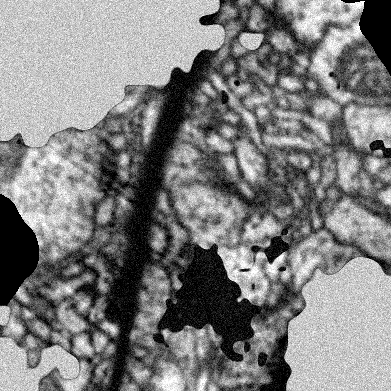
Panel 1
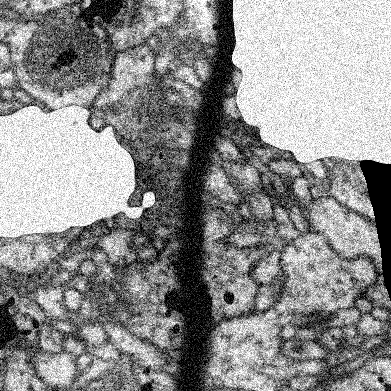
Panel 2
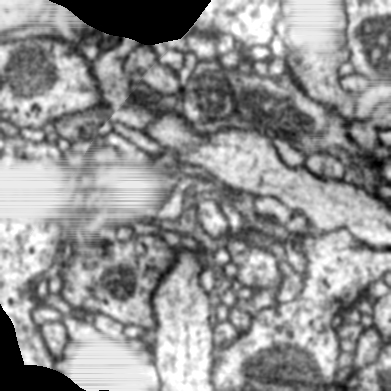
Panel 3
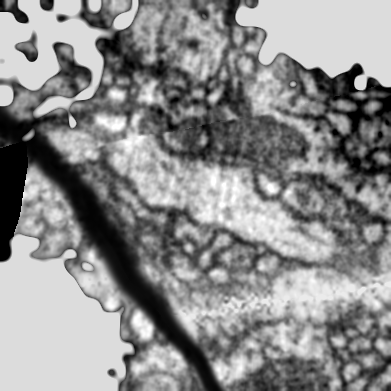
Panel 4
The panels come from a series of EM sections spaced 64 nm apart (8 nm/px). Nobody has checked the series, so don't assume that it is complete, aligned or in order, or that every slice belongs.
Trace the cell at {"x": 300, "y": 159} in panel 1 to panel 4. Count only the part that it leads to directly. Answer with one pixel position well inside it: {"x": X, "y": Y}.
{"x": 298, "y": 194}

